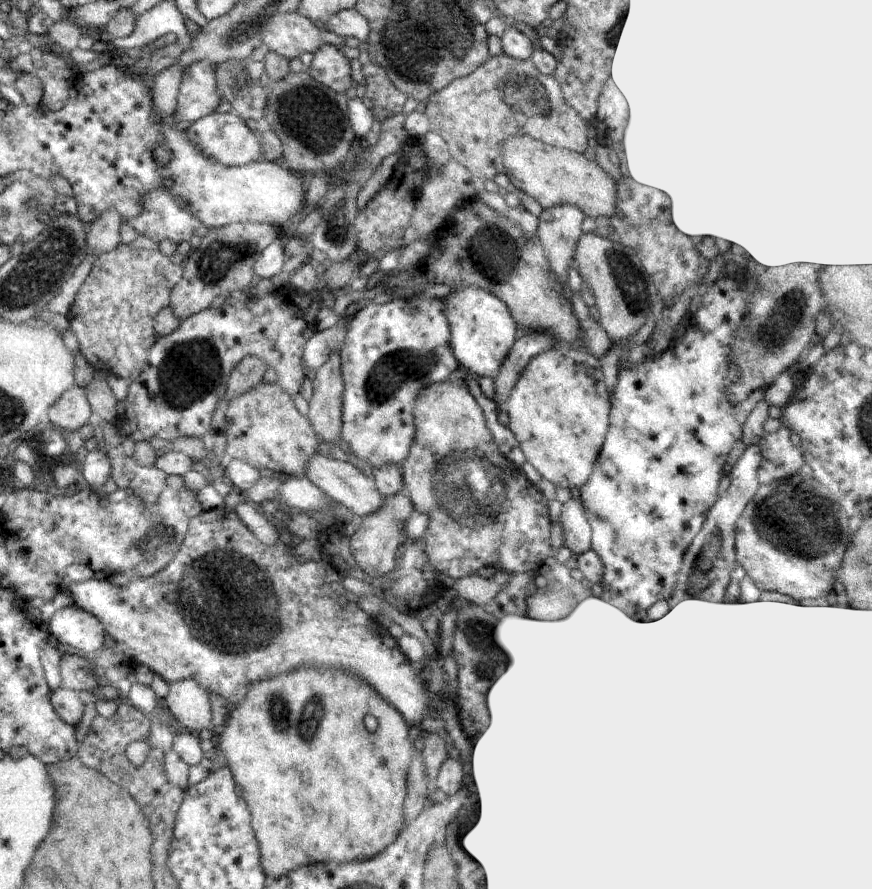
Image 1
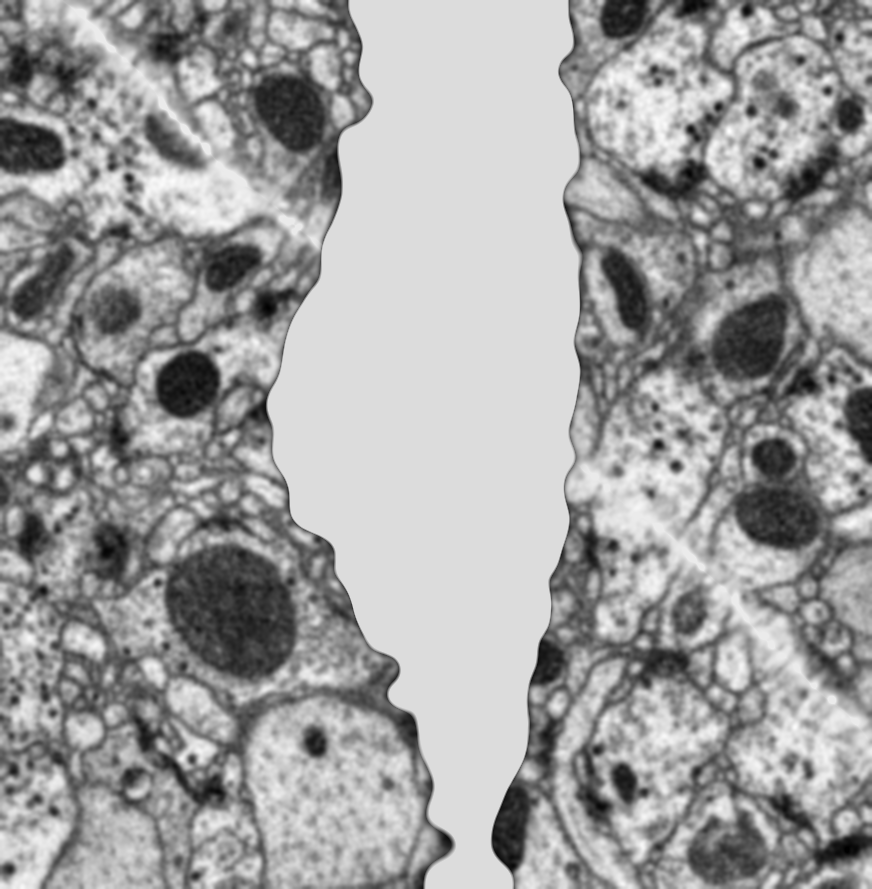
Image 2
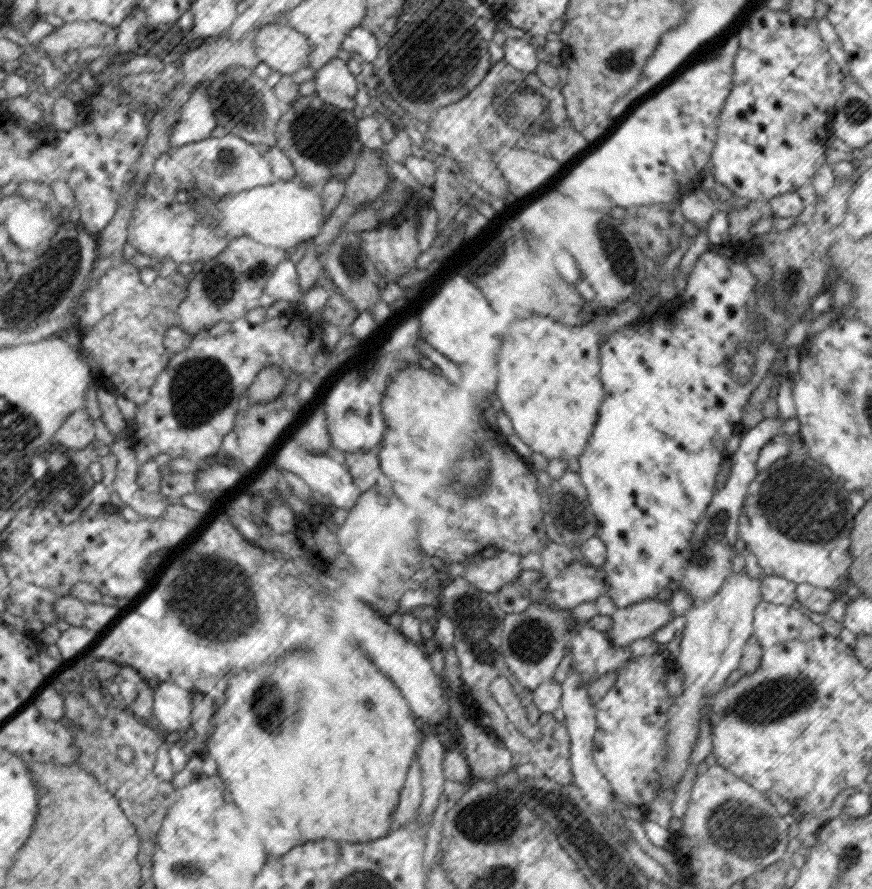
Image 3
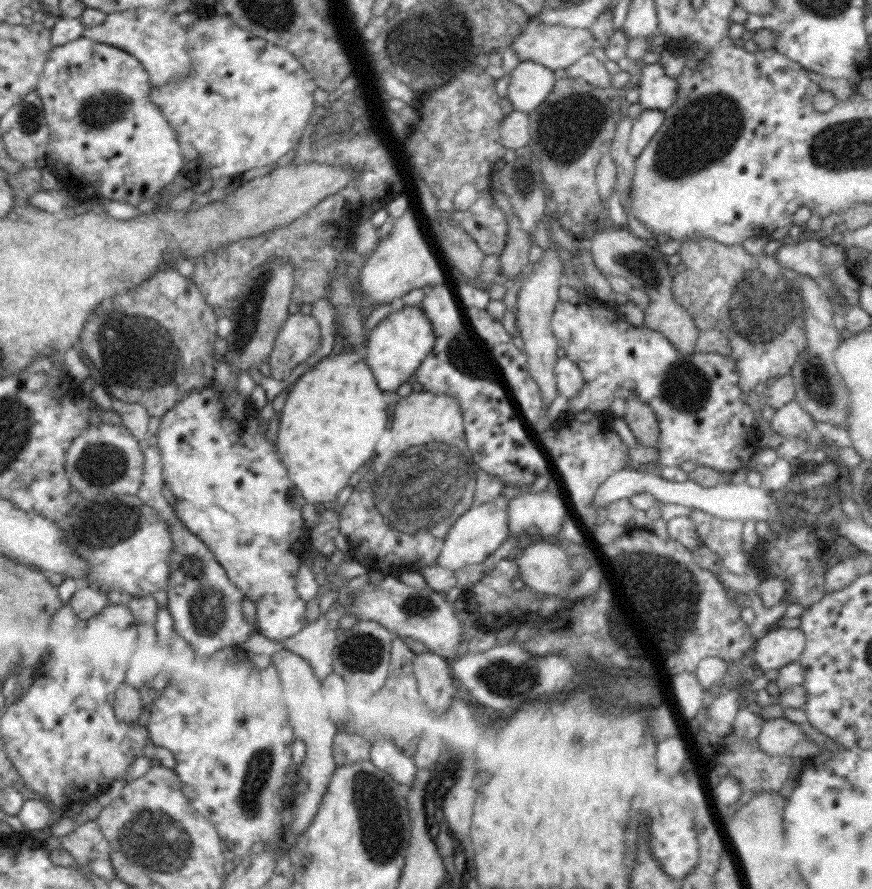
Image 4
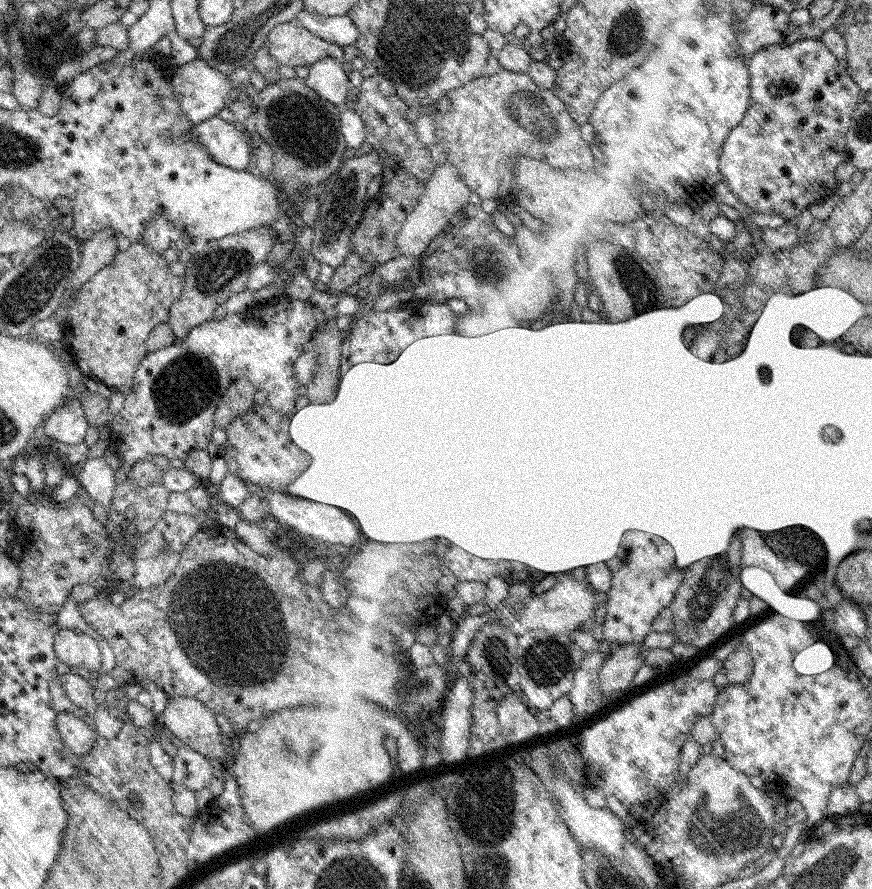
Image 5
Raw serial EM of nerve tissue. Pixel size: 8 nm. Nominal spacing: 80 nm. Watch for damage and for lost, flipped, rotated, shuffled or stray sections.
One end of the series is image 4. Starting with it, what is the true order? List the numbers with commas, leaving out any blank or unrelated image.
4, 2, 5, 1, 3

